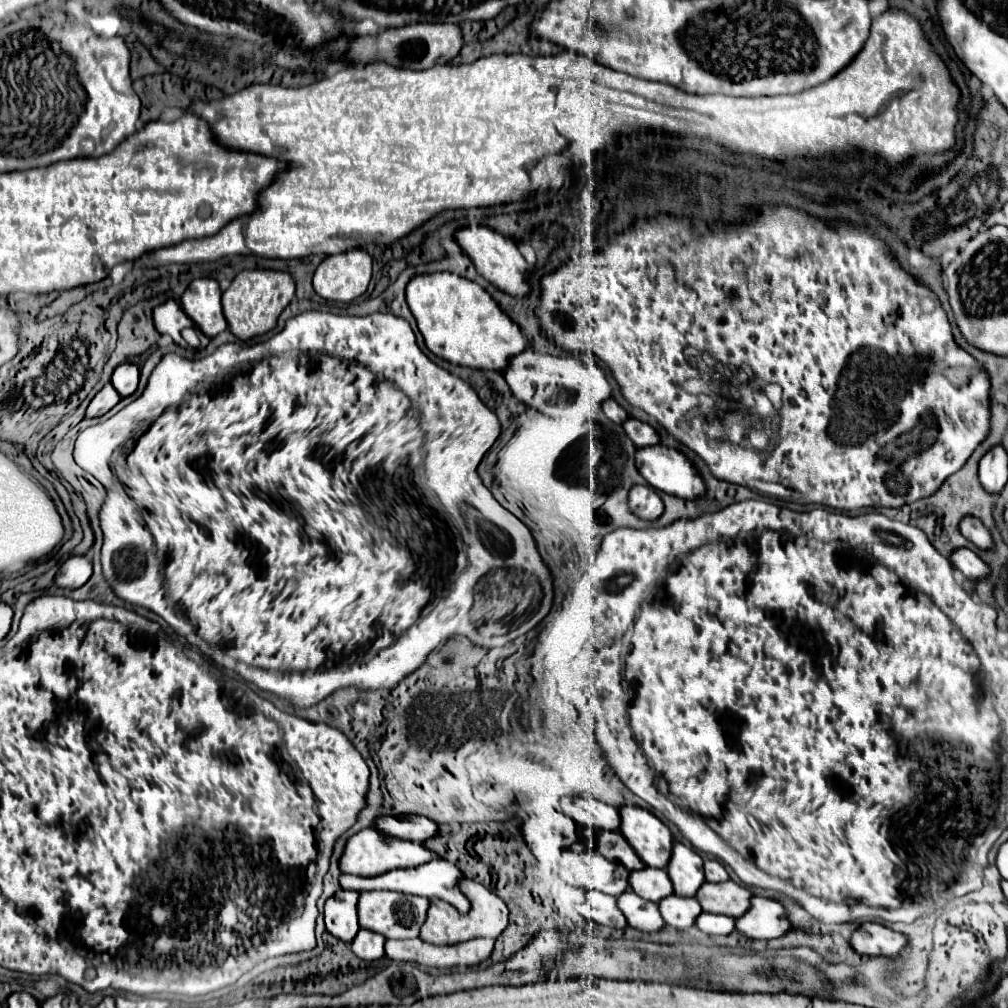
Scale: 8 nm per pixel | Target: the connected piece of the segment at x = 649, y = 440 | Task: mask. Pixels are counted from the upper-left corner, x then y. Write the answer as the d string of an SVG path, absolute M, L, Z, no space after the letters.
M629 418L627 422L623 422L623 428L625 428L627 436L633 440L633 444L637 444L637 448L643 448L643 446L655 446L655 444L661 442L657 430L655 430L653 426L649 426L647 422Z

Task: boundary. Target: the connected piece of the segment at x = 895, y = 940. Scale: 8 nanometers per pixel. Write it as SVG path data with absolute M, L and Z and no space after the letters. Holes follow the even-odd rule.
M863 922L861 928L853 932L849 944L861 956L895 958L905 948L905 936L899 934L899 932L893 932L893 930L885 928L881 924ZM863 932L867 932L869 938L865 938Z

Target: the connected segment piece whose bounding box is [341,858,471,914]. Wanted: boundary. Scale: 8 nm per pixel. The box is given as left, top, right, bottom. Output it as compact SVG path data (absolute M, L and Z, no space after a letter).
M431 860L427 864L415 866L415 868L403 868L403 870L393 870L393 872L385 872L381 876L349 876L343 874L341 876L341 888L347 890L357 890L357 892L365 892L365 890L395 890L395 892L405 892L405 894L415 894L415 896L425 896L425 898L439 898L449 902L451 906L455 906L461 914L469 912L469 900L465 898L465 894L461 894L459 890L459 880L463 878L463 872L455 866L449 864L447 860Z

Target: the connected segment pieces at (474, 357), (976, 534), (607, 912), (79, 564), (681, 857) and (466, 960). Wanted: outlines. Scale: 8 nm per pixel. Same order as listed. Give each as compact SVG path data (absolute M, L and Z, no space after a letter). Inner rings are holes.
M435 272L415 276L407 286L407 304L417 320L417 328L425 338L427 348L457 366L475 370L499 370L509 366L509 360L529 346L521 328L497 306L497 302L475 282L451 272ZM427 300L441 300L427 304Z
M967 516L963 518L961 522L961 534L971 540L979 550L993 550L993 538L991 538L991 532L983 526L981 520L973 518L973 516Z
M597 890L587 892L585 914L587 914L587 918L595 920L597 924L603 924L609 928L625 928L627 926L623 912L617 908L617 898L597 892Z
M71 556L57 572L55 576L55 584L59 588L81 588L93 574L93 564L91 560L87 560L85 556Z
M675 842L667 874L673 882L673 890L677 896L695 896L705 882L703 858L693 848Z
M421 938L387 940L385 956L397 962L417 962L429 968L471 968L485 962L493 952L495 940L475 938L455 946L433 946Z

